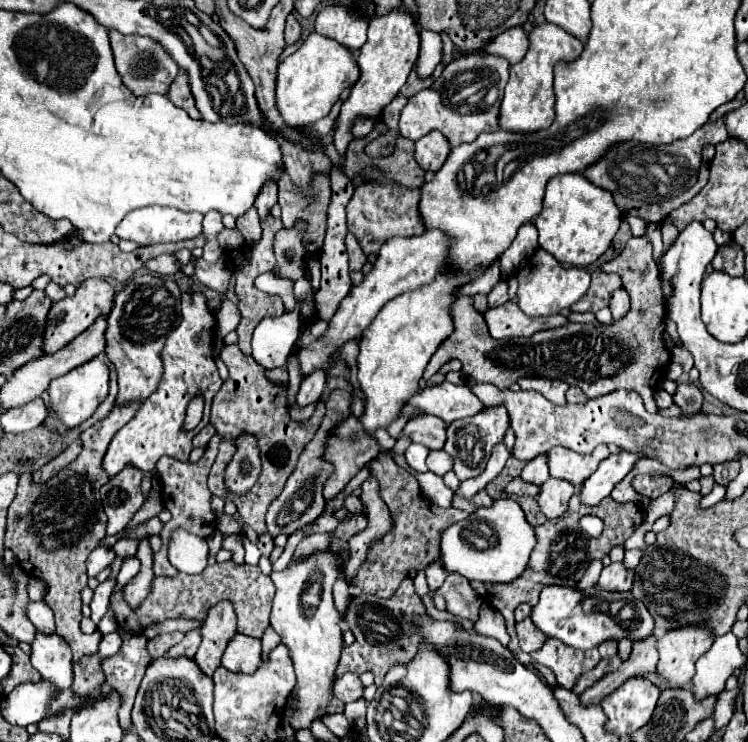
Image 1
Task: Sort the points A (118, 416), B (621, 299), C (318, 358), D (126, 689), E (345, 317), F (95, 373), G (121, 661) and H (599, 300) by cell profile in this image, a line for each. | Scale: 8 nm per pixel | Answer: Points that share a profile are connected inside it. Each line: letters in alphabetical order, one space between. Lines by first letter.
A
B
C E
D G
F
H

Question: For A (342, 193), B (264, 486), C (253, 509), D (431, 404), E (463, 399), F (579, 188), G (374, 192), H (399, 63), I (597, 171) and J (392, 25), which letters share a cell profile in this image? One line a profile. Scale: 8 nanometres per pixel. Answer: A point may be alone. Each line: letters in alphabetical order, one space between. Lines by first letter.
A
B C
D E
F
G
H J
I

